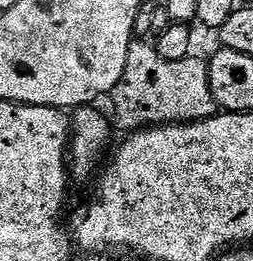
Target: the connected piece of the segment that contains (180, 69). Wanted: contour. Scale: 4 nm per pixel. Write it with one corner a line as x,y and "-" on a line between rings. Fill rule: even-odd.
135,41
128,49
128,65
114,86
113,118
117,126
127,127
127,132
141,131
147,127
161,127
171,123
197,123
215,114
212,85
208,81
208,63
205,58
191,57
184,61
164,61
157,46
146,41

